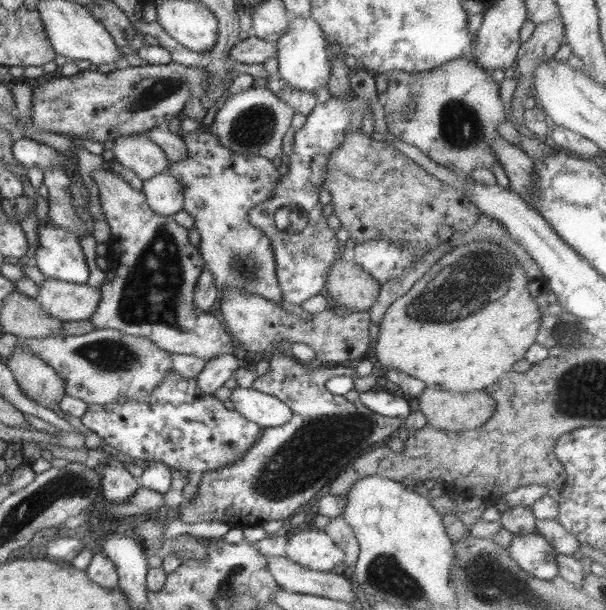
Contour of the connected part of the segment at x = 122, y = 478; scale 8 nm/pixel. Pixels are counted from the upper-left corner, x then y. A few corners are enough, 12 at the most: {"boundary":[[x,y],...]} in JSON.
{"boundary":[[114,456],[99,471],[102,497],[118,504],[142,486]]}

